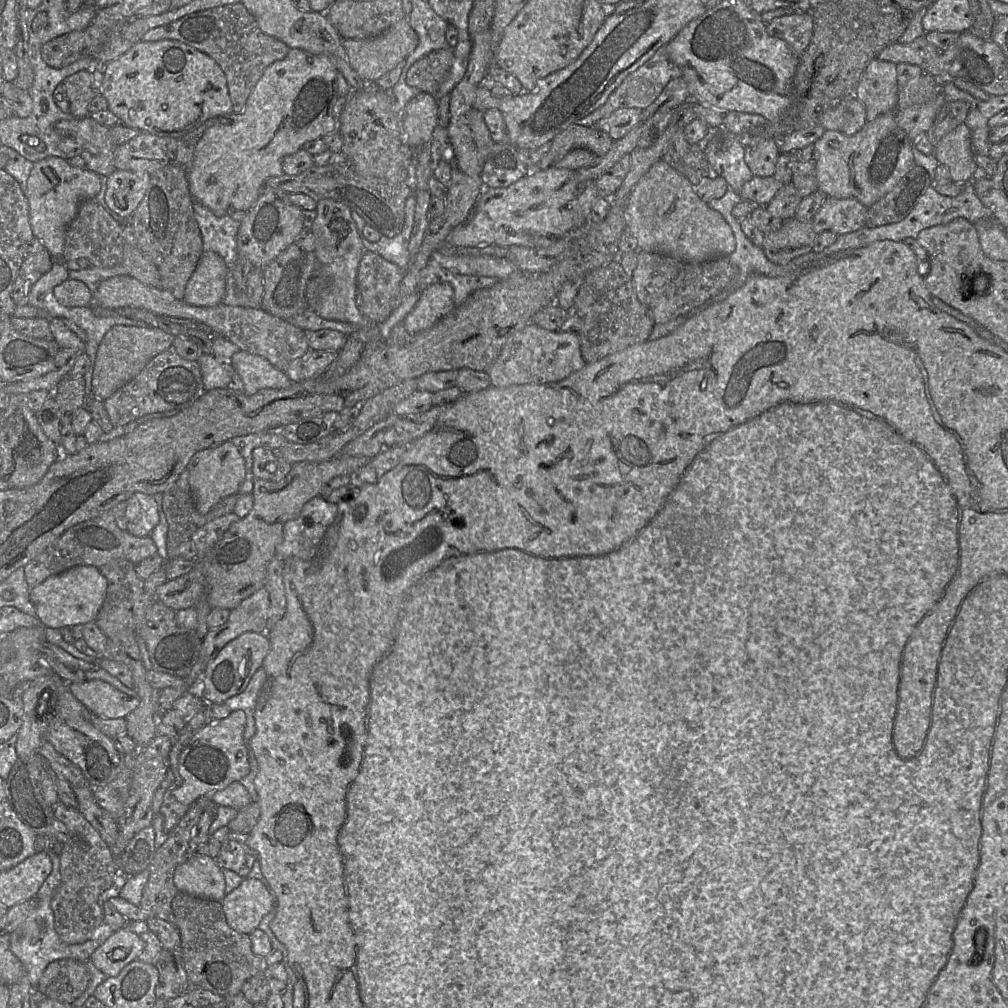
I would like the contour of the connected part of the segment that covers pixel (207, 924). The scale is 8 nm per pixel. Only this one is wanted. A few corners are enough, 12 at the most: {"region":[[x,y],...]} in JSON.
{"region":[[220,901],[171,907],[191,987],[241,993],[264,971]]}

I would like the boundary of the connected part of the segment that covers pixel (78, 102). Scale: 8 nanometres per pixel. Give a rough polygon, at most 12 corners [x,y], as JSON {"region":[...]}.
{"region":[[81,70],[64,81],[69,113],[89,115],[96,93],[92,73]]}

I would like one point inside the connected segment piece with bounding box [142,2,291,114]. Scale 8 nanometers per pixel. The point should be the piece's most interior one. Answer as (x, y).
(229, 34)

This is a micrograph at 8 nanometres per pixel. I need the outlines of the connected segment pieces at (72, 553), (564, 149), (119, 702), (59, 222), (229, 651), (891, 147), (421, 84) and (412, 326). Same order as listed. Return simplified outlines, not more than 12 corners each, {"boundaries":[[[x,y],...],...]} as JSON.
{"boundaries":[[[110,512],[67,529],[24,566],[29,590],[77,565],[155,553]],[[571,124],[550,141],[536,169],[584,148],[601,157],[613,140],[594,126]],[[100,679],[68,687],[89,711],[125,718],[140,702]],[[48,156],[25,188],[33,235],[62,258],[100,175]],[[245,632],[206,666],[195,689],[223,704],[243,692],[270,650]],[[895,112],[815,147],[817,190],[879,201],[915,165]],[[452,50],[413,63],[407,84],[435,95],[449,74]],[[431,284],[403,325],[415,335],[455,308],[452,286]]]}

